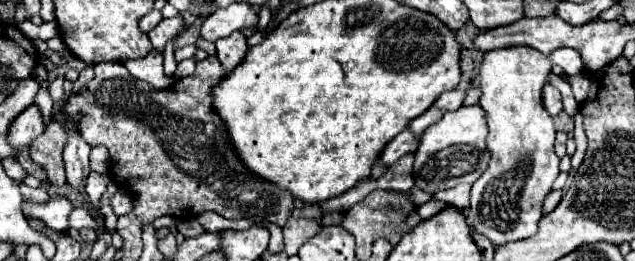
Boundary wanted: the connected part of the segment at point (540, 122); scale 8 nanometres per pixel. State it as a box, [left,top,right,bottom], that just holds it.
[469,47,583,245]

